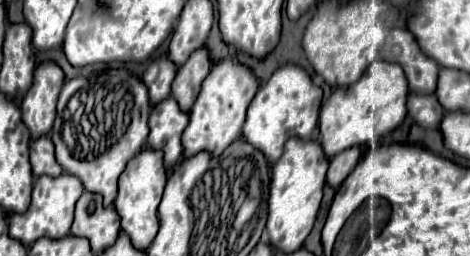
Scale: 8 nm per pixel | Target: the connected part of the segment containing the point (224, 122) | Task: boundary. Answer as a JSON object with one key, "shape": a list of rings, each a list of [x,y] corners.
{"shape":[[[221,59],[219,63],[215,63],[209,75],[205,77],[201,91],[189,111],[189,125],[181,137],[185,155],[189,157],[203,149],[209,153],[221,153],[233,139],[237,139],[245,123],[245,111],[253,101],[257,89],[259,89],[257,77],[243,63],[235,63],[231,59]]]}

